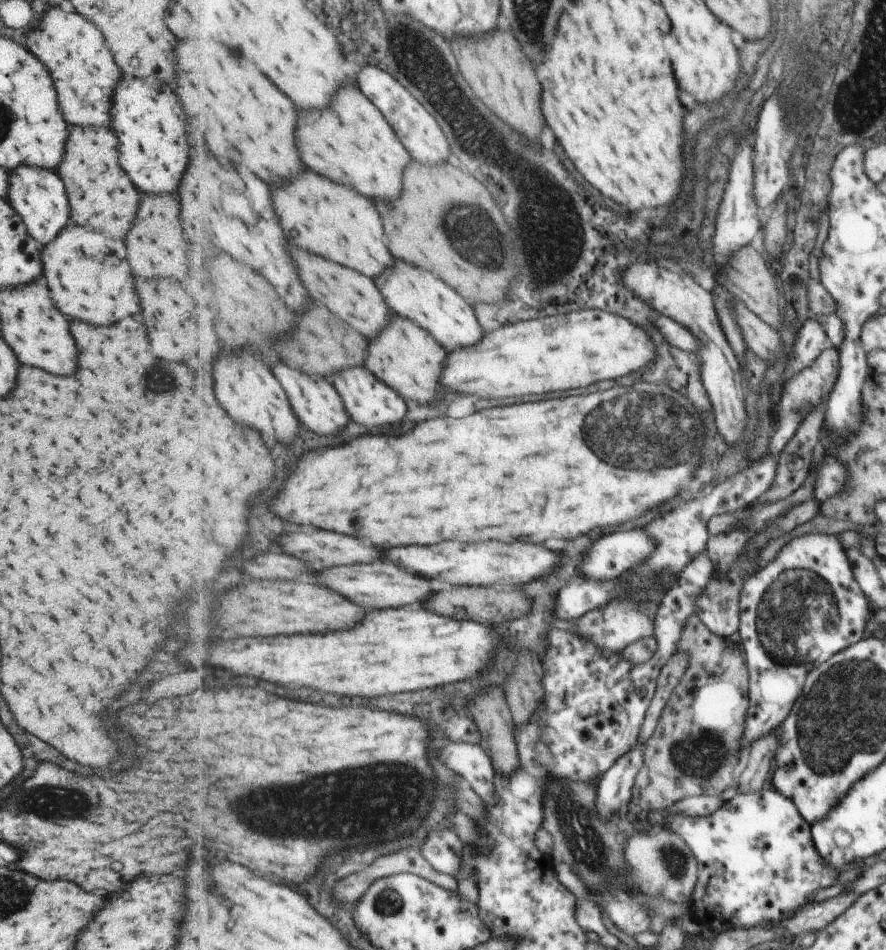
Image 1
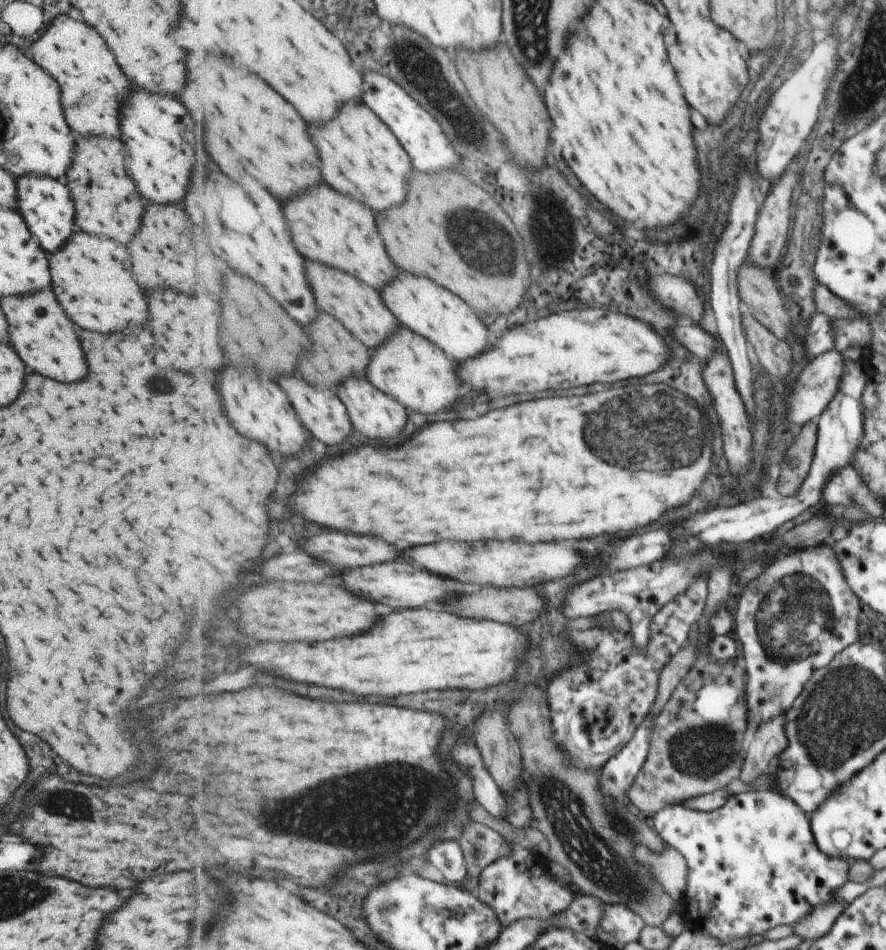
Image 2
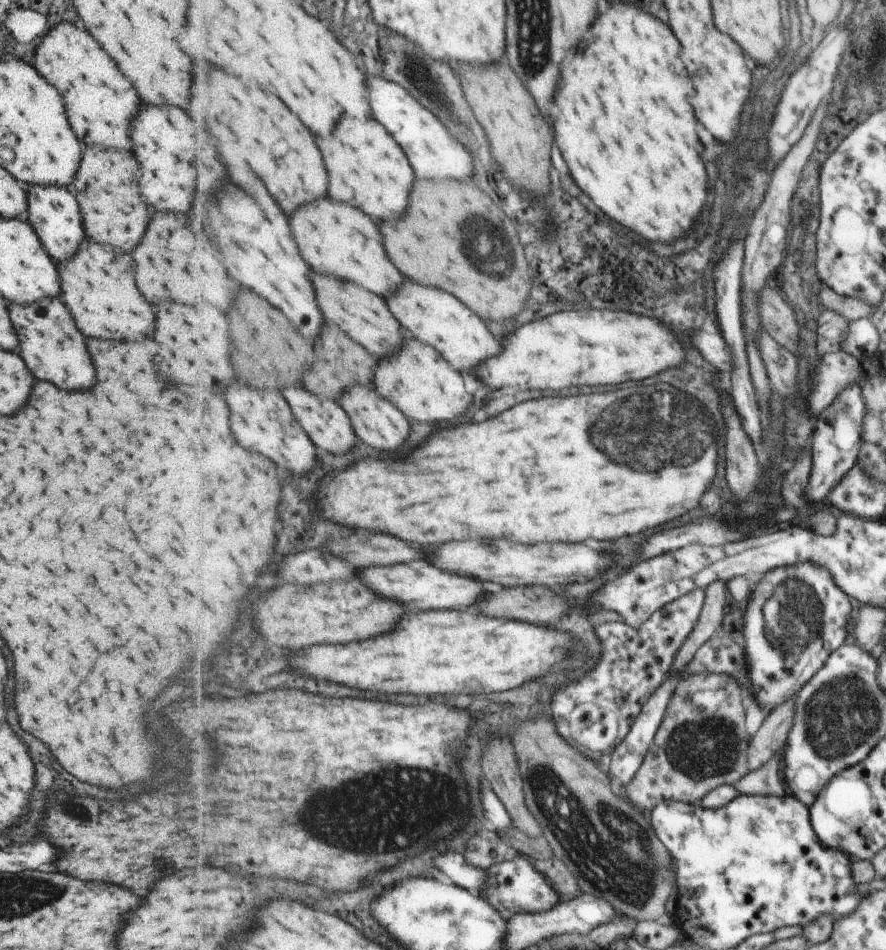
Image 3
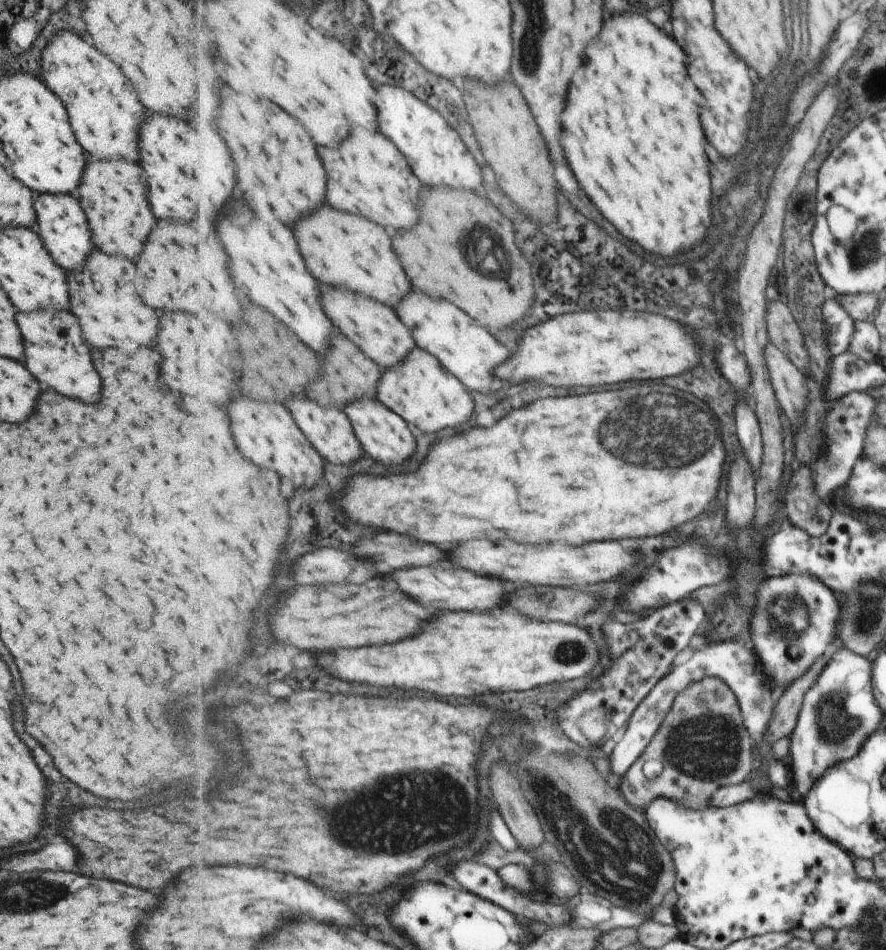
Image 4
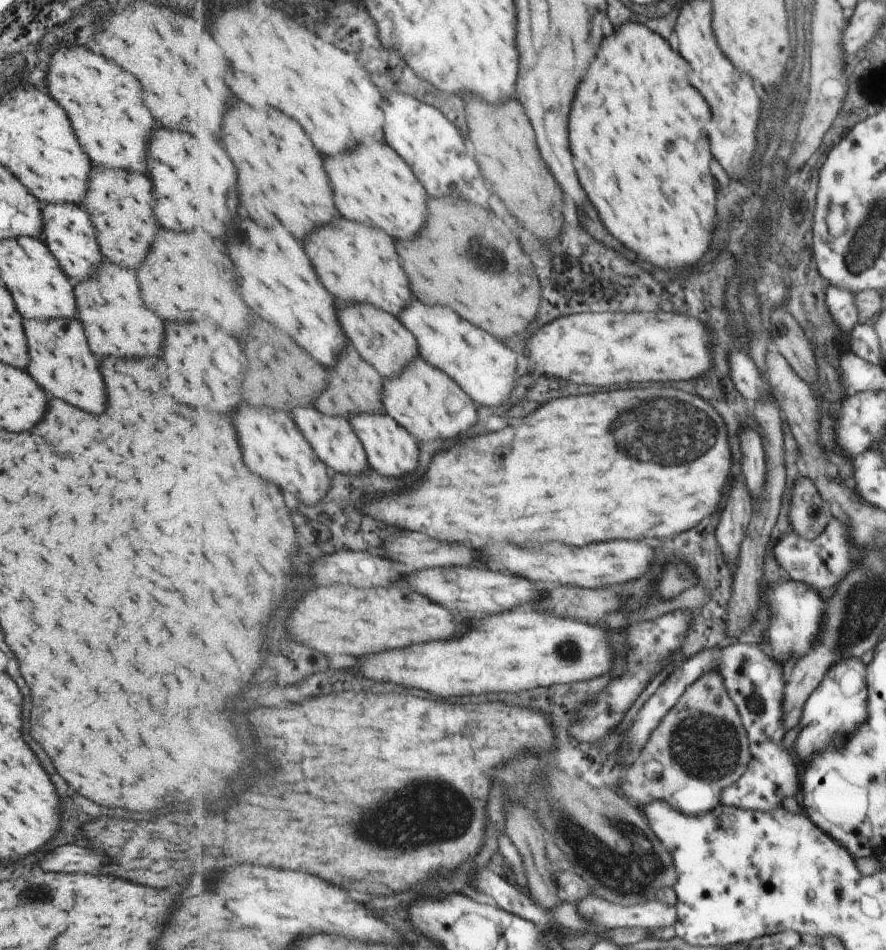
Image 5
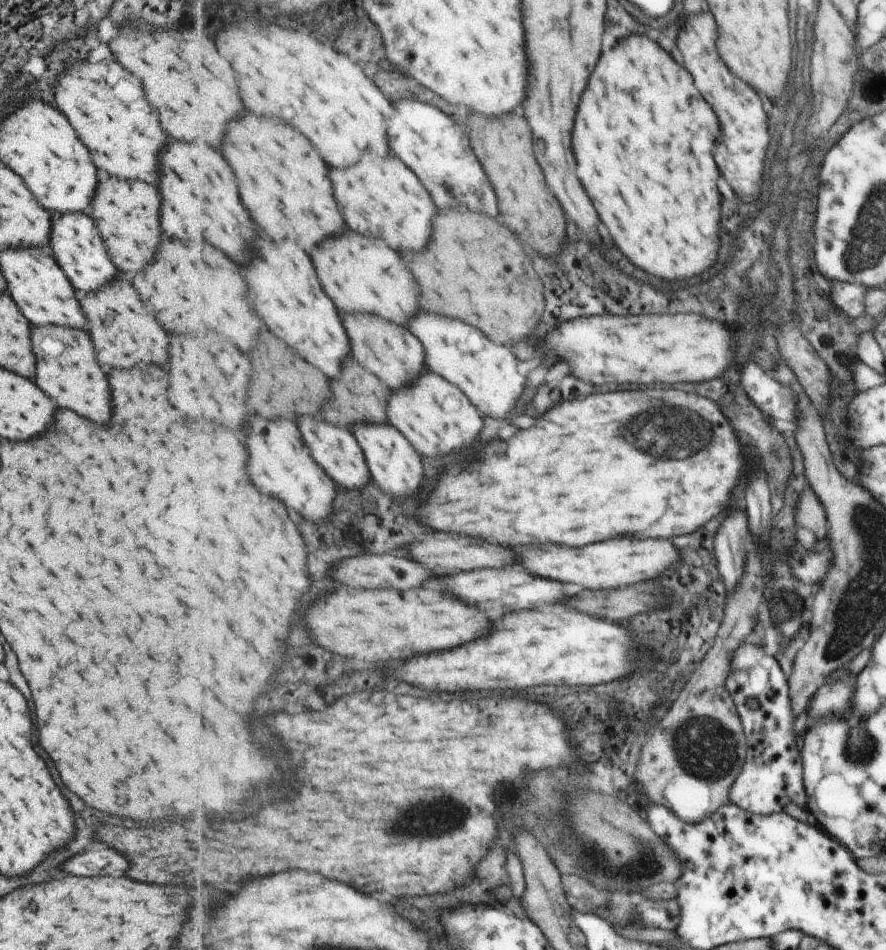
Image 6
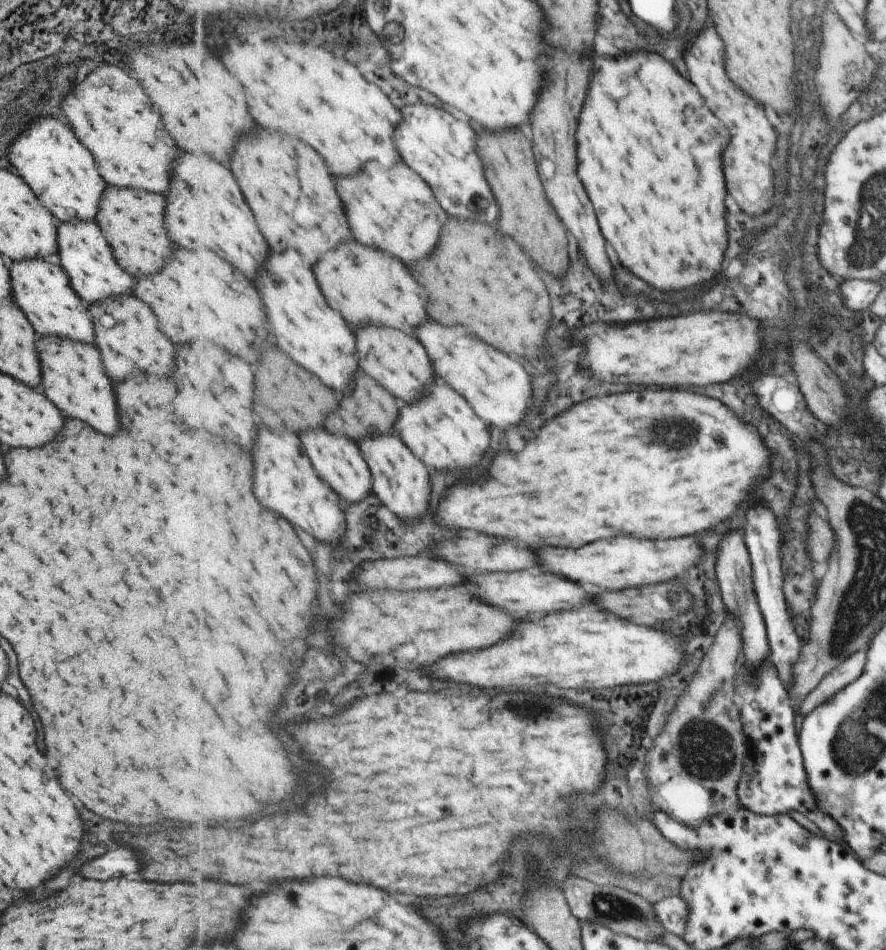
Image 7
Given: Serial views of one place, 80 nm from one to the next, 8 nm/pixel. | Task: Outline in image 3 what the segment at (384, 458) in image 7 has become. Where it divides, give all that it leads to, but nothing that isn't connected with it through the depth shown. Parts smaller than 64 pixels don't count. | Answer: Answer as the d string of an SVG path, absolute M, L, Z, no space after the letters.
M355 385L349 391L345 391L339 398L343 408L350 413L355 432L360 440L375 446L381 452L397 452L399 446L409 438L413 428L411 420L394 402L383 398L378 390L369 385Z

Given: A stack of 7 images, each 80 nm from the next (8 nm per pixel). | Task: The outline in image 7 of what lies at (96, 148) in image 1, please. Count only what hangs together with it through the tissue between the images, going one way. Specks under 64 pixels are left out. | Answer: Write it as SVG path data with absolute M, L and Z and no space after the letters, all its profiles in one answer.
M111 186L103 190L103 200L99 200L99 214L95 214L95 222L103 232L107 244L111 246L119 268L129 272L131 276L147 276L151 272L157 272L169 256L171 242L167 240L163 230L163 208L163 196L159 194L133 188L121 190Z

